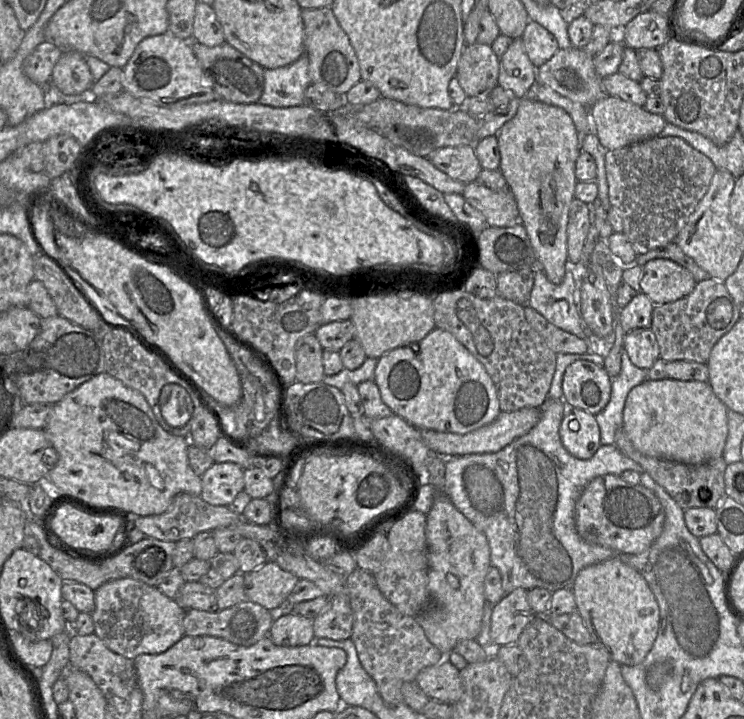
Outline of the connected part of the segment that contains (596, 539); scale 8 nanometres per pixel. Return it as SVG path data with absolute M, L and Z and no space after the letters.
M607 474L586 485L576 503L575 520L577 533L585 542L638 555L649 549L661 535L665 511L650 489L642 484L630 484L618 475Z

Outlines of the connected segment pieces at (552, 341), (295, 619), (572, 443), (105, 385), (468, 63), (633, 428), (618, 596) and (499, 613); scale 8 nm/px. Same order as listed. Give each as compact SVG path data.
M522 306L524 306L524 314L528 323L553 352L556 354L585 354L588 351L584 340L554 326L530 306Z
M277 612L268 636L274 644L284 647L314 643L313 620L292 612Z
M579 408L567 409L559 435L565 449L579 459L591 458L602 445L595 415Z
M106 372L98 374L84 382L68 393L62 400L51 406L48 422L44 429L58 454L58 461L48 473L45 482L54 491L72 494L95 505L118 506L129 511L131 517L161 514L169 508L174 497L182 492L194 496L200 496L201 494L201 477L193 472L188 462L187 448L189 446L189 439L167 432L158 422L147 400L139 391L124 385L121 381L108 375Z
M465 45L455 77L467 97L489 97L498 85L499 58L491 46Z
M670 378L645 380L630 390L623 409L622 428L641 453L669 461L700 465L720 458L728 436L728 408L715 395L708 382L680 381Z
M618 557L583 568L572 586L577 612L594 642L608 652L611 660L620 665L635 666L643 662L657 638L660 627L660 609L645 578Z
M517 588L494 606L490 631L493 646L517 645L525 628L537 616L529 605L528 591Z

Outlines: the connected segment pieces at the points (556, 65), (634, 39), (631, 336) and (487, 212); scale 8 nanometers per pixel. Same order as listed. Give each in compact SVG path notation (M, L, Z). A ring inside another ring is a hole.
M574 48L559 49L553 57L536 69L537 81L549 86L560 95L591 108L605 95L600 78L594 67L594 56L588 54L584 49Z
M653 11L637 15L623 29L625 47L634 50L659 49L668 40L665 14Z
M651 329L625 334L623 347L632 364L644 370L659 358L659 345Z
M474 181L465 184L463 198L483 214L486 225L512 227L520 223L520 215L511 191L493 191Z

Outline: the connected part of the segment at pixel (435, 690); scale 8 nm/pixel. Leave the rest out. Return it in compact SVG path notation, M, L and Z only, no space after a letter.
M447 659L419 672L415 682L430 699L456 703L463 694L460 671Z

